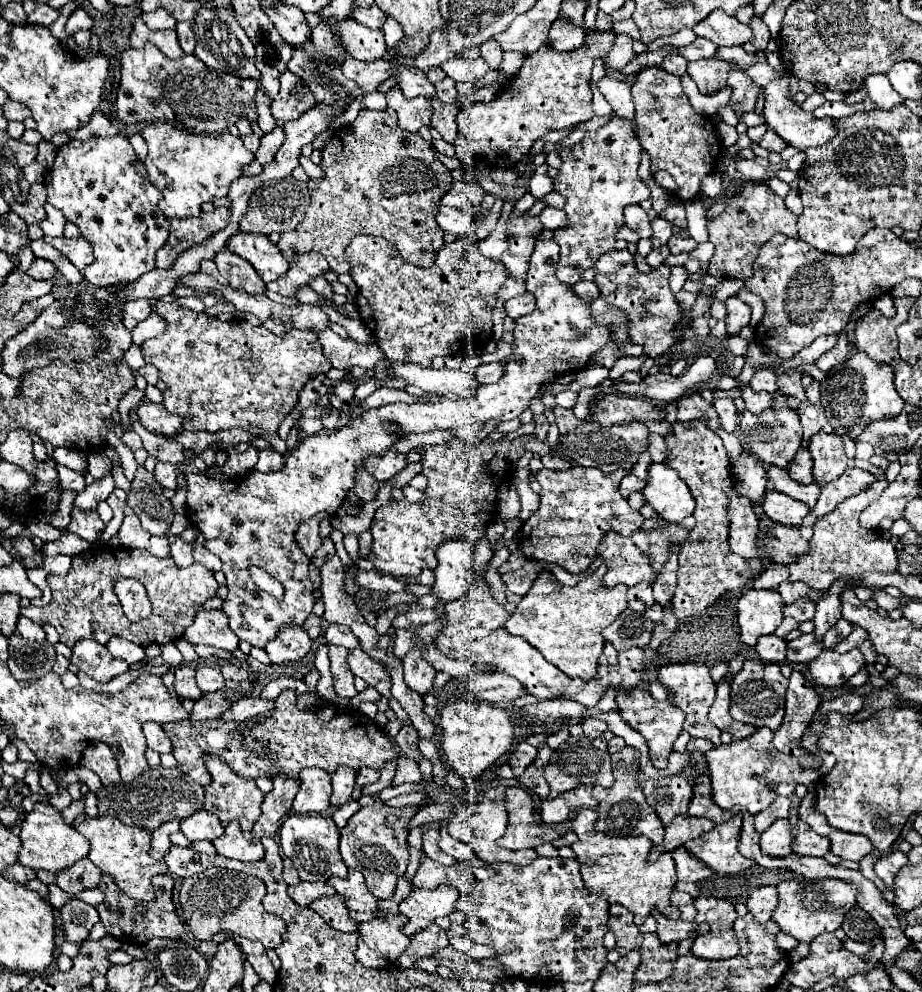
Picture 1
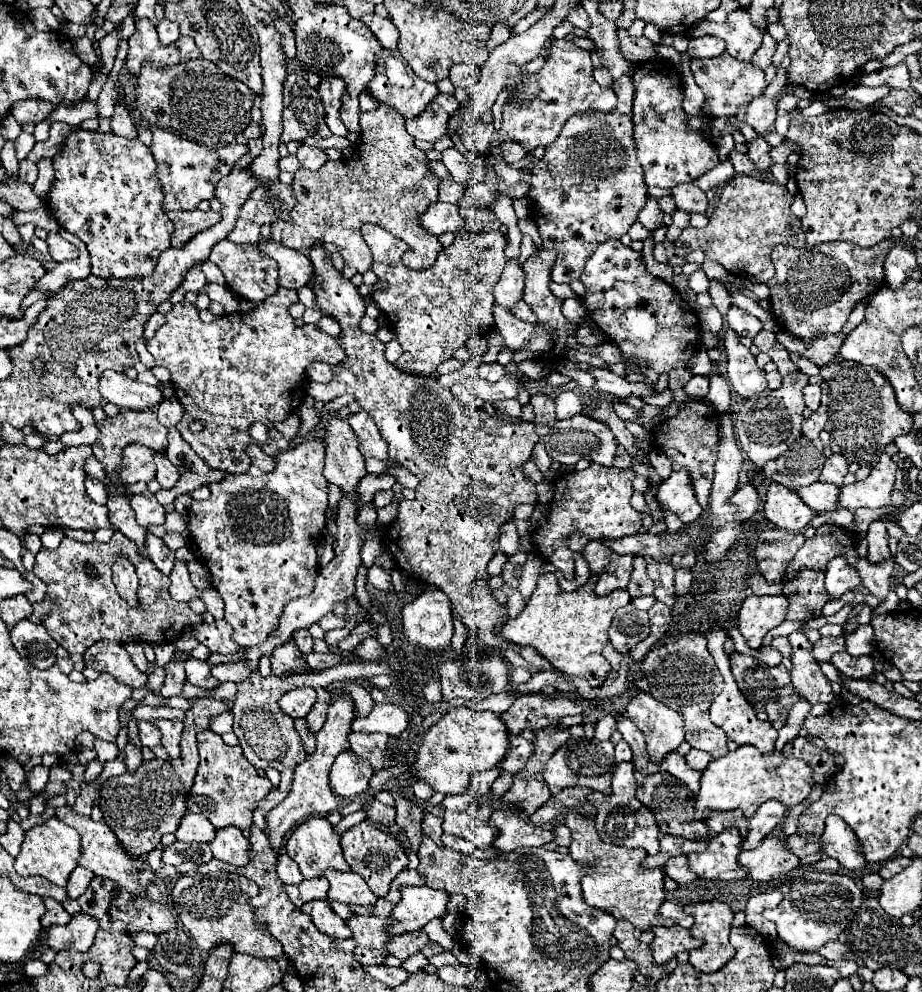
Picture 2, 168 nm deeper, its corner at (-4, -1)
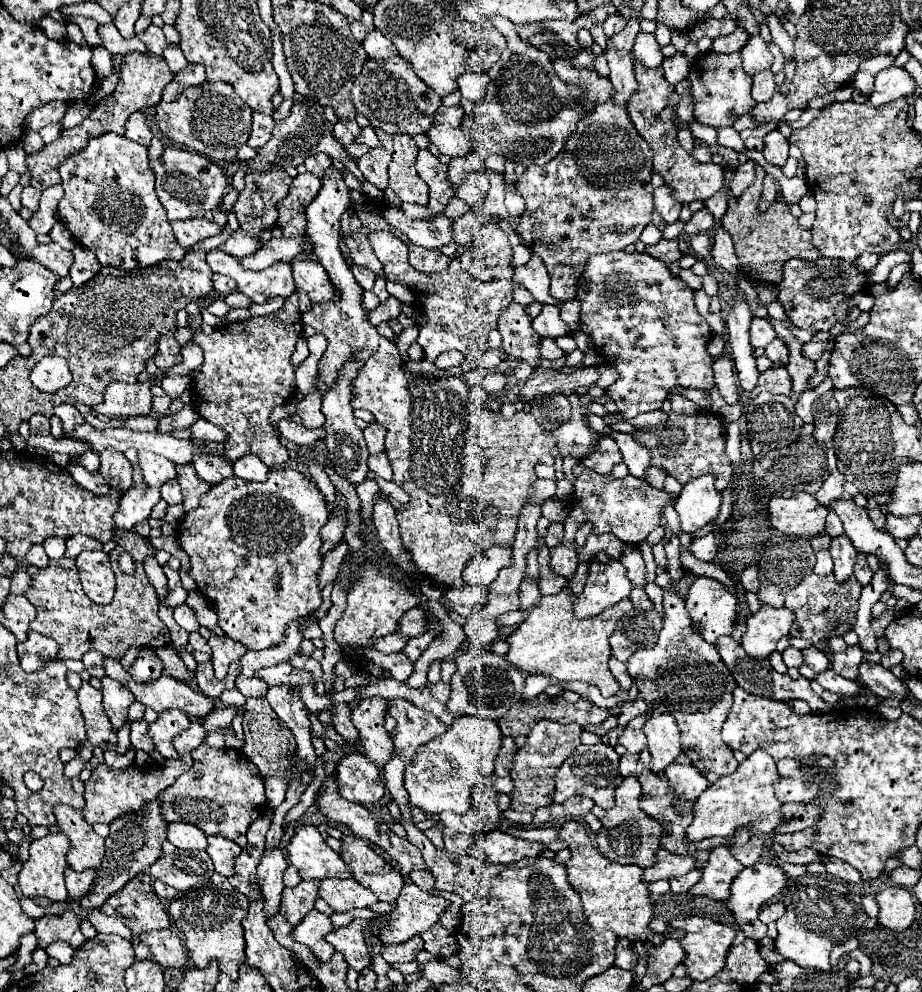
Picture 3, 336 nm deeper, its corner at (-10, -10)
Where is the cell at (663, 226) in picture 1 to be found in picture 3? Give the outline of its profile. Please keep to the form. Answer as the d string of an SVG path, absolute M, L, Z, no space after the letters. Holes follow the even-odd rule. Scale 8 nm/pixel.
M703 208L703 210L699 210L699 212L695 212L693 216L691 216L691 220L685 224L685 230L683 230L683 236L695 236L695 234L701 234L701 232L707 232L711 226L715 224L715 220L713 220L713 216L711 216L711 212L707 210L707 208Z

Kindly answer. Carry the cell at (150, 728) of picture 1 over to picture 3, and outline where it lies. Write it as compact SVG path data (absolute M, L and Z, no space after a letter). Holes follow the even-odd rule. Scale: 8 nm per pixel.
M135 720L131 724L131 744L149 754L149 752L155 750L155 744L151 742L151 738L147 734L147 728L149 728L149 724L145 720Z

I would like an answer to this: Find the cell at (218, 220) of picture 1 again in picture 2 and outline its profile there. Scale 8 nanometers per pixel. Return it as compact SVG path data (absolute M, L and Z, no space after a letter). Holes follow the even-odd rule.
M169 211L167 217L173 221L175 231L171 237L171 245L173 247L181 247L185 245L193 235L197 235L199 231L209 229L211 225L219 223L221 215L215 211Z

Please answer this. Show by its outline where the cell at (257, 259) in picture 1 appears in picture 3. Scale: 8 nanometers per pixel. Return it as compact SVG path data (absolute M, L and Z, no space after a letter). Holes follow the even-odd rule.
M295 260L293 264L293 280L295 288L305 292L311 302L323 302L335 296L335 288L331 288L331 280L327 280L327 272L315 260Z

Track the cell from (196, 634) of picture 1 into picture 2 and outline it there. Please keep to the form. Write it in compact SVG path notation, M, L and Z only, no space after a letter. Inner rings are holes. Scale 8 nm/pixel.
M213 621L213 623L201 623L195 627L195 637L199 643L209 647L213 653L221 655L233 655L241 647L231 639L231 627L227 621Z

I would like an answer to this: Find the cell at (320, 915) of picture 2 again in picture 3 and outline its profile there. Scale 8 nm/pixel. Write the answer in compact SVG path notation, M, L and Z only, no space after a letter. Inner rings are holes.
M311 910L299 926L295 926L293 930L293 938L301 944L307 944L315 956L319 960L331 960L331 956L335 954L335 948L325 940L325 936L333 930L335 926L331 926L329 916L321 914L319 910Z

